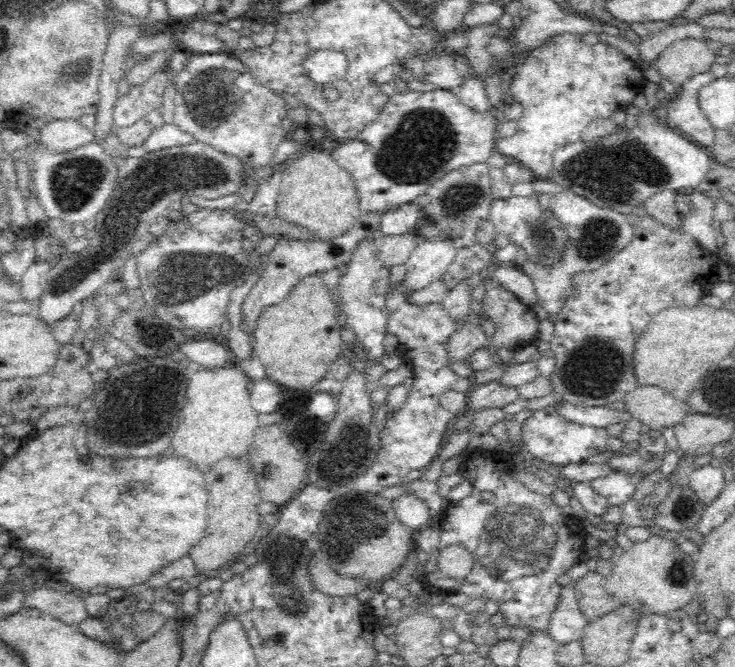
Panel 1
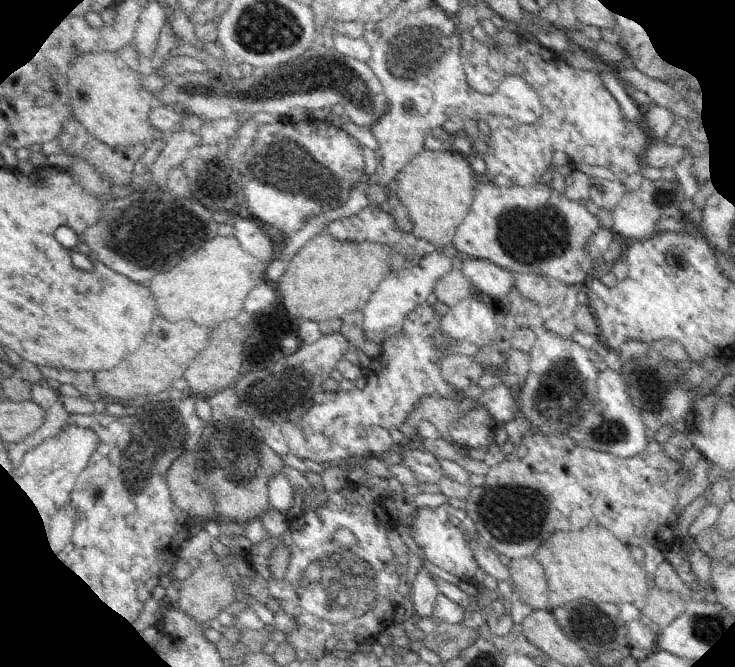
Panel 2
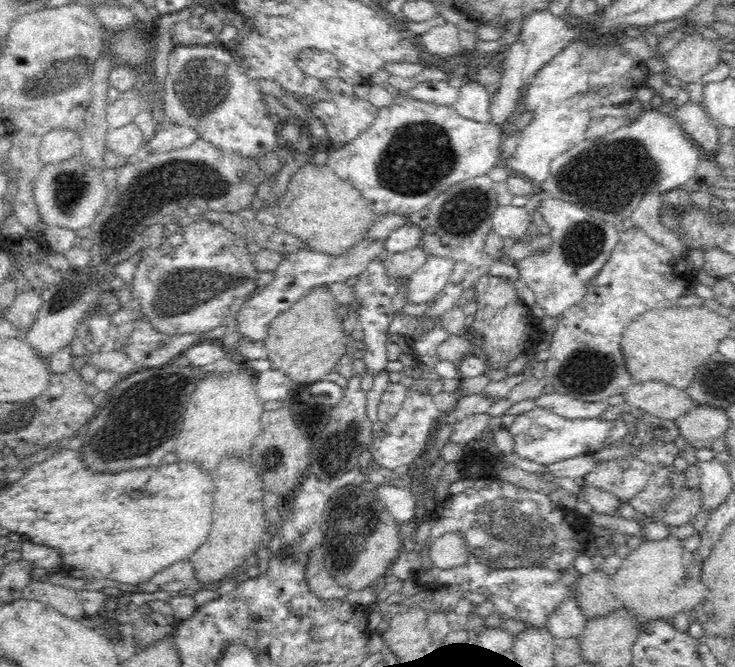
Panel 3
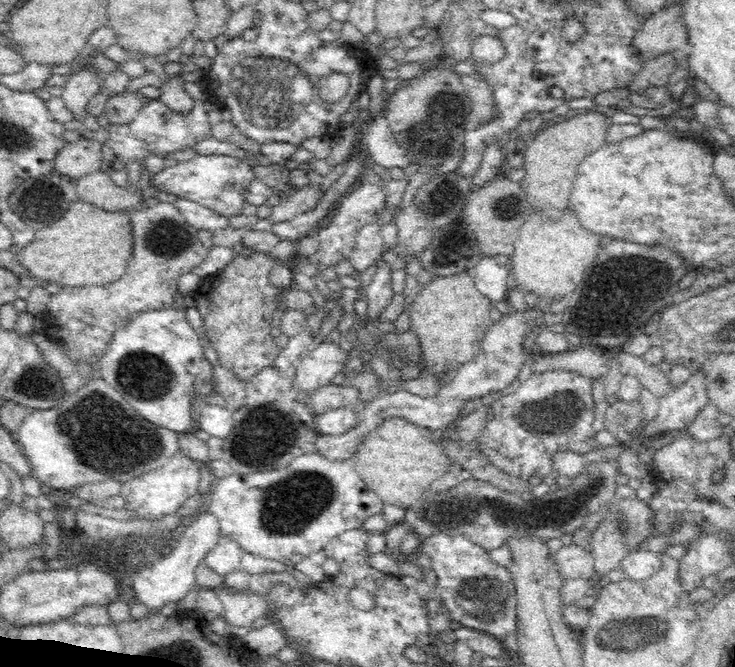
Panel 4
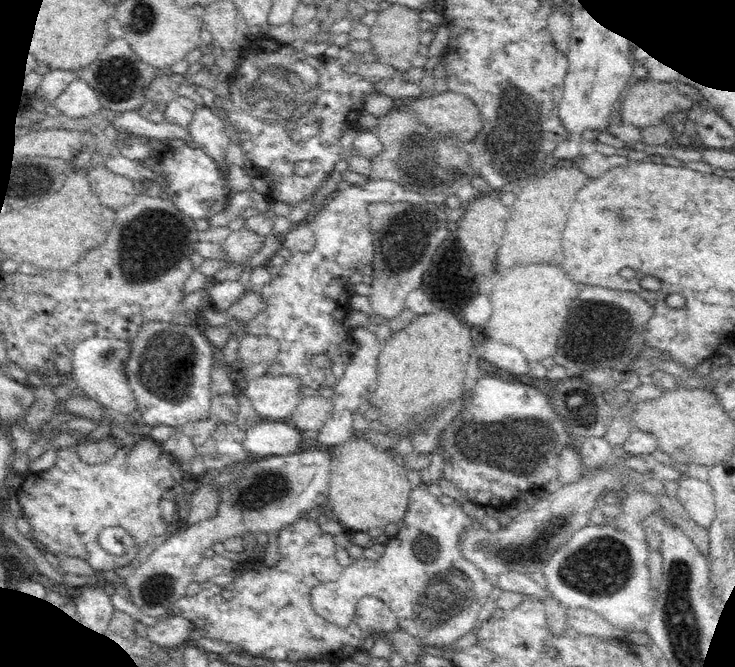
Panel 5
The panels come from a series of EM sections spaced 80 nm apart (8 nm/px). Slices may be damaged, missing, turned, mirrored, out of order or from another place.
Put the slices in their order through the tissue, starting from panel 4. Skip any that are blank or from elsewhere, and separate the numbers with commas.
4, 3, 1, 2, 5

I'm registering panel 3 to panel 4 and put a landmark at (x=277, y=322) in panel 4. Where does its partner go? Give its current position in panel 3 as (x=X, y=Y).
(x=464, y=324)

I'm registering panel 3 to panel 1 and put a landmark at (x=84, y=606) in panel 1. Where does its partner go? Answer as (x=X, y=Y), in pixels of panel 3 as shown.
(x=86, y=601)

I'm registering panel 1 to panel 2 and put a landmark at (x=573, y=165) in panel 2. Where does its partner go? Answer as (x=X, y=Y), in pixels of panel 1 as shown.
(x=402, y=71)

